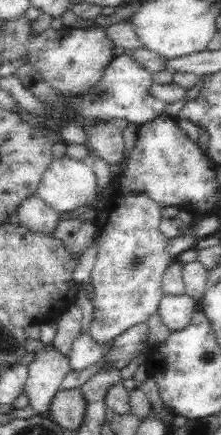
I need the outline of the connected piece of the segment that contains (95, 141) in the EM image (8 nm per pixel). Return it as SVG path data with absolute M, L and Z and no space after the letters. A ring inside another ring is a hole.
M99 123L93 127L84 127L86 135L86 145L88 149L102 157L107 163L119 164L123 157L123 139L122 131L113 125L113 123Z

